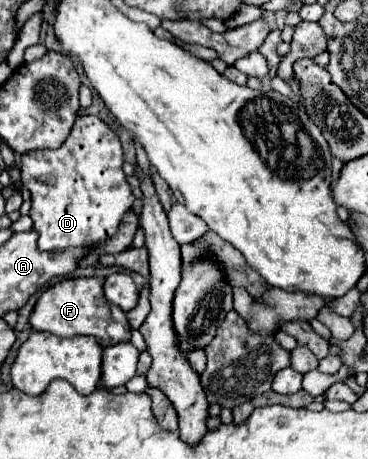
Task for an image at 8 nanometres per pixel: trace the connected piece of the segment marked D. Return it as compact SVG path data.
M88 112L76 116L60 148L22 154L22 184L32 194L30 218L34 222L34 232L38 232L38 250L92 250L112 238L136 200L122 166L124 152L120 138L106 122Z

